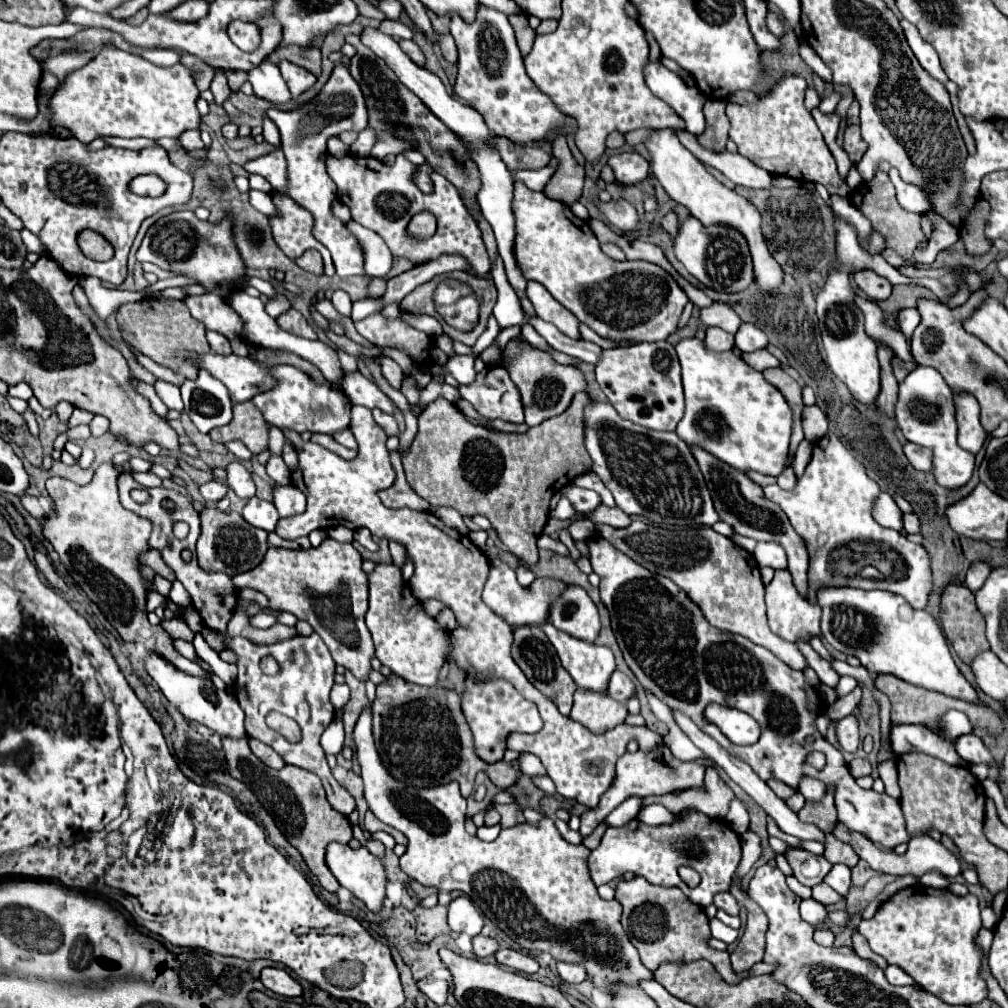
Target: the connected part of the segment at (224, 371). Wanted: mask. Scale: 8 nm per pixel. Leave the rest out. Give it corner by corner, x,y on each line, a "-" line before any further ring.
208,353
200,361
200,369
208,369
216,379
220,379
228,387
234,403
250,401
256,393
264,393
264,389
276,385
276,381
268,377
268,367
254,363
250,357

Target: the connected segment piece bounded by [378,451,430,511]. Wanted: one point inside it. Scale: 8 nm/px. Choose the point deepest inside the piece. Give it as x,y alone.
400,494

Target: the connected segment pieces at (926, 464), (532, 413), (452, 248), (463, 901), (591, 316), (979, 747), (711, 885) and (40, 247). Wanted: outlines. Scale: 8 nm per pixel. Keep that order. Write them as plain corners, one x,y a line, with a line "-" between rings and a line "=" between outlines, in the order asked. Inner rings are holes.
904,443
904,453
916,471
930,471
930,451
924,447
916,447
914,443
=
512,339
504,353
506,353
510,379
516,383
516,387
522,393
526,425
530,425
530,427
540,425
542,421
546,421
550,417
562,415
570,407
574,395
580,391
586,391
584,375
576,367
560,365
548,353
538,351
538,349
530,347
528,343
518,343
=
346,155
342,159
328,157
328,175
338,185
340,201
350,207
352,219
356,219
356,223
376,231
386,241
394,257
406,257
414,265
422,265
426,261
440,257
442,253
458,253
472,263
476,273
490,271
490,257
484,247
482,233
474,223
474,219
470,217
468,209
464,207
456,187
448,183
442,175
432,173
434,191
426,195
414,185
412,181
414,171
416,165
402,155
398,155
392,165
384,165
382,161
376,161
372,157
352,157
352,155
-
418,211
432,211
436,215
438,219
436,235
428,239
408,237
406,227
412,215
416,215
=
458,897
448,907
448,925
452,931
476,937
480,935
484,921
468,897
=
522,181
514,185
514,215
516,215
516,243
514,255
524,271
524,277
544,285
550,295
572,311
580,323
586,323
598,335
614,341
662,341
676,331
678,319
684,305
688,303
686,293
670,277
670,273
648,261
614,261
602,253
596,235
586,221
576,219
568,205
548,199
544,193
530,191
=
962,735
958,741
956,741
956,751
958,755
970,763
970,765
978,765
978,763
986,763
990,767
996,767
996,761
992,757
992,753
984,747
982,739
976,737
976,735
=
692,811
674,825
650,827
634,819
621,827
609,827
599,846
590,853
588,867
590,867
590,877
596,885
610,883
616,877
622,877
626,871
632,871
634,875
646,877
654,885
680,887
690,901
708,907
712,905
716,893
730,889
732,877
740,863
740,853
742,853
740,837
730,829
728,823
-
680,865
694,867
700,873
702,881
698,887
690,889
688,885
684,885
684,881
676,873
=
22,229
22,239
24,239
24,243
26,243
28,251
32,251
32,253
40,253
40,255
44,255
44,253
46,253
44,243
42,243
36,235
32,235
28,229

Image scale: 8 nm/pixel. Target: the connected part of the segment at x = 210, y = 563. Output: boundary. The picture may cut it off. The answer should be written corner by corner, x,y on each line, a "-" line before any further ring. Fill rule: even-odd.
206,505
200,517
202,517
202,535
198,539
196,553
198,553
202,569
238,575
262,563
268,551
268,533
264,529
256,529
248,525
244,517
236,511
220,511
212,505

